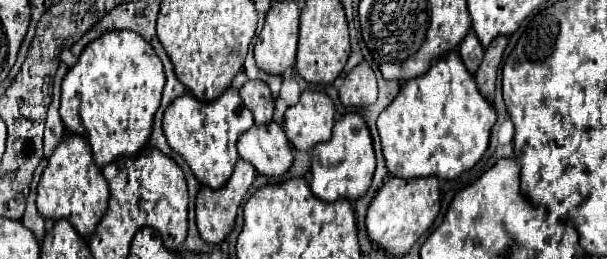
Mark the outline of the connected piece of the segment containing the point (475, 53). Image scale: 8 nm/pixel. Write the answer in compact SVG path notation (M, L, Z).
M469 31L467 37L463 39L463 43L459 45L459 57L465 63L467 71L471 75L475 75L475 71L477 71L477 67L481 63L481 57L483 57L483 47L477 41L477 35L473 31Z

